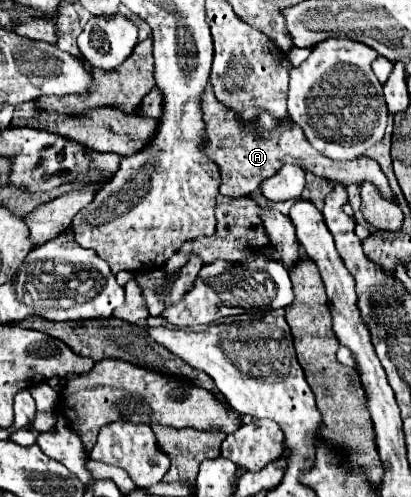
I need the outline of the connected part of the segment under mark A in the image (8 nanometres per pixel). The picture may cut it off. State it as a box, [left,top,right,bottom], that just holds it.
[200,83,394,201]

